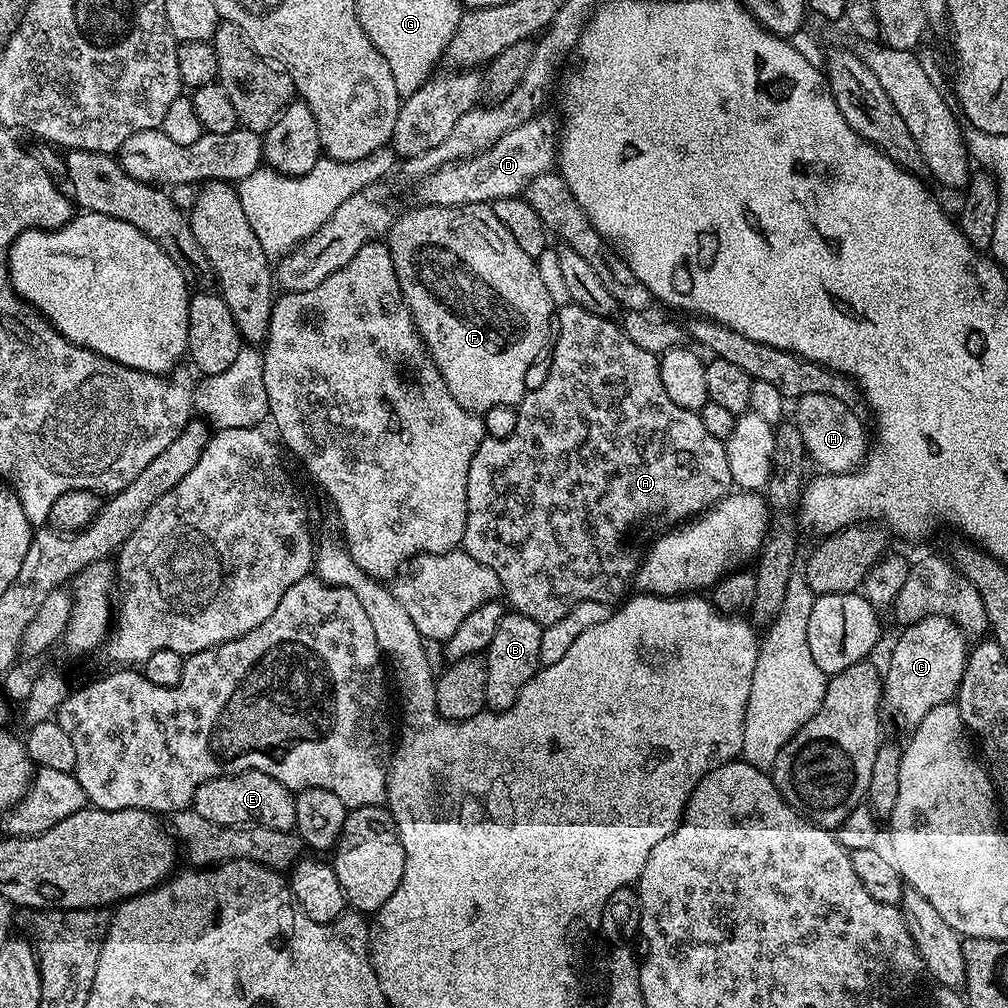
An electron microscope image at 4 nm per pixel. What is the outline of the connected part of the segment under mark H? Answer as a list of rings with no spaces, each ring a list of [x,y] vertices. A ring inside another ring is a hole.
[[[825,392],[822,394],[806,394],[795,401],[796,417],[794,423],[798,434],[802,436],[804,451],[817,464],[817,469],[829,472],[847,472],[851,473],[863,461],[866,455],[866,440],[864,444],[864,428],[860,425],[861,417],[848,409],[838,398],[828,396]]]

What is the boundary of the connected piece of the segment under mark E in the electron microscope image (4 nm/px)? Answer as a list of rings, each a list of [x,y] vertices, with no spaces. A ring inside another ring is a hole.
[[[239,772],[236,776],[219,776],[203,784],[192,800],[192,808],[202,818],[215,824],[259,826],[290,832],[296,826],[296,798],[278,778],[261,772]]]

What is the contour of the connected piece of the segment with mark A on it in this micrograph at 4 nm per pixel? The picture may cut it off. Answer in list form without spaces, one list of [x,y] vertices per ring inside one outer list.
[[[569,302],[559,305],[555,309],[554,320],[558,327],[551,345],[552,361],[548,364],[548,373],[536,389],[533,387],[525,391],[523,400],[516,408],[518,426],[514,426],[514,434],[506,438],[485,435],[470,462],[470,474],[466,478],[468,513],[462,545],[462,550],[470,554],[474,562],[482,562],[482,566],[490,566],[490,570],[498,574],[503,599],[510,605],[511,611],[526,614],[526,618],[534,618],[534,622],[541,626],[558,622],[558,618],[570,614],[570,610],[574,610],[578,602],[612,602],[616,591],[624,584],[623,578],[616,575],[628,564],[628,540],[634,539],[635,536],[640,540],[650,539],[649,541],[659,537],[665,530],[689,518],[695,518],[704,509],[717,504],[733,487],[730,466],[726,463],[724,441],[714,438],[714,434],[706,431],[699,412],[686,410],[670,399],[670,394],[666,394],[666,386],[662,386],[660,361],[654,354],[634,346],[634,342],[626,338],[623,327],[617,321],[615,324],[615,319],[590,314],[590,310],[577,304]]]

